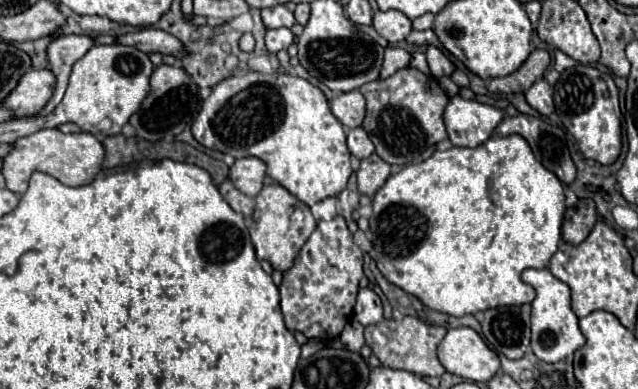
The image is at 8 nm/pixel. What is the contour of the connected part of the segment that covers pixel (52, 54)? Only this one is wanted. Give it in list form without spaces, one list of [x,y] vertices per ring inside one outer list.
[[[63,35],[49,43],[47,63],[57,77],[57,85],[55,85],[55,93],[51,101],[45,105],[45,109],[39,115],[49,115],[61,103],[63,93],[67,89],[71,67],[75,65],[77,59],[81,59],[91,49],[91,45],[93,45],[93,39],[87,35]]]

